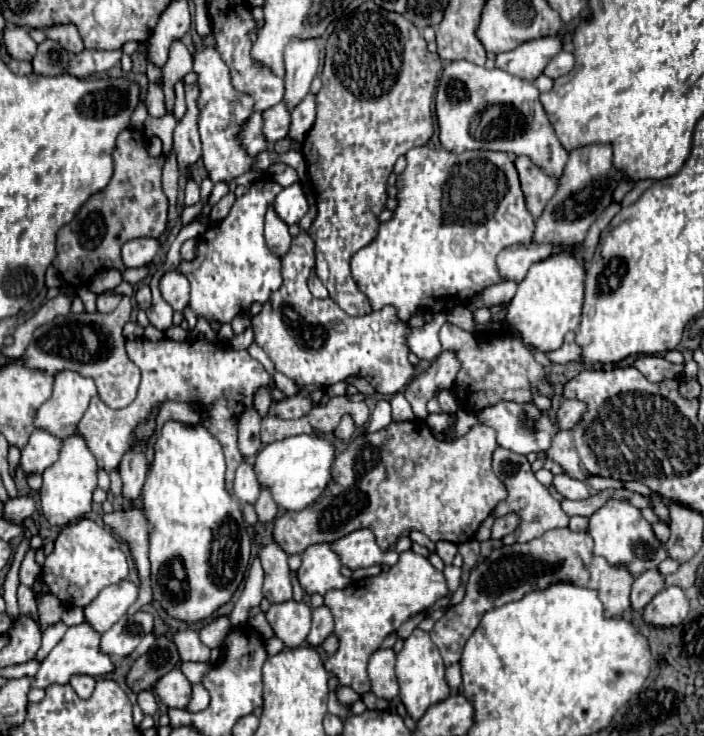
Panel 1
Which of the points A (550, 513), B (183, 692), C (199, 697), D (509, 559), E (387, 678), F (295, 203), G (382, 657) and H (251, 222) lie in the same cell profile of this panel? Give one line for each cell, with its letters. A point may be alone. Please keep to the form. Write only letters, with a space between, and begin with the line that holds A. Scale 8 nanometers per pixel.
A
B
C
D
E G
F
H

